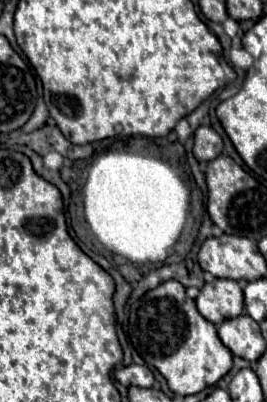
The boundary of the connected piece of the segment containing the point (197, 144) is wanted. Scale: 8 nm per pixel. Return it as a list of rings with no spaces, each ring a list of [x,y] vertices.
[[[200,126],[194,132],[194,156],[196,160],[214,160],[216,156],[222,154],[222,138],[210,128],[210,126]]]

